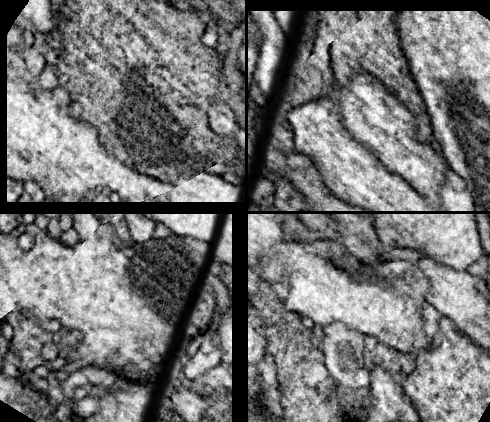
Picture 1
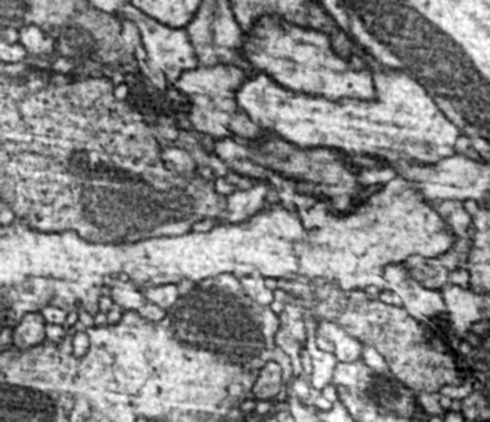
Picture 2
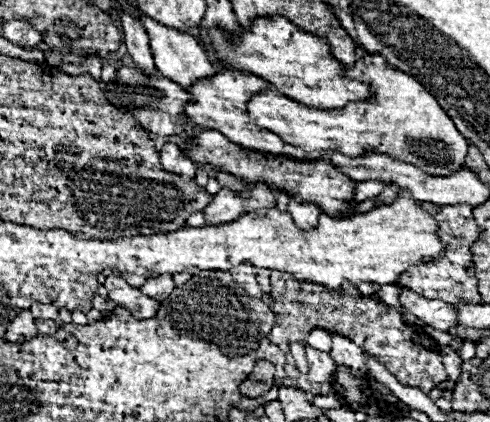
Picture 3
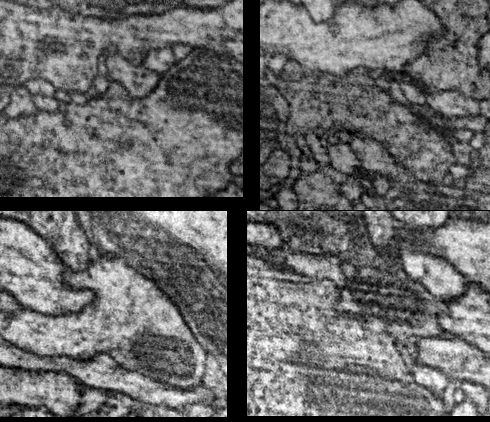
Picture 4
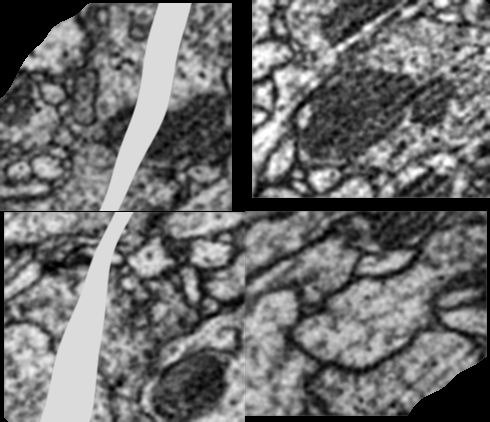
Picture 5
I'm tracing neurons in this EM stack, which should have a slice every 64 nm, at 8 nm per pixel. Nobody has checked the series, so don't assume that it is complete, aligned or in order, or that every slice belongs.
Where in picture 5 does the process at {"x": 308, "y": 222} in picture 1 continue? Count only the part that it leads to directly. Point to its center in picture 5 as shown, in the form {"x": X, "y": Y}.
{"x": 202, "y": 254}

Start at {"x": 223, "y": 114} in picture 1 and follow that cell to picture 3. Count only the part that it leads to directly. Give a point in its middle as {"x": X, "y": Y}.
{"x": 173, "y": 159}

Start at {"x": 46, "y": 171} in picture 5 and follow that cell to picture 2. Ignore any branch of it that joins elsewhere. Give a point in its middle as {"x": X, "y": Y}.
{"x": 324, "y": 363}

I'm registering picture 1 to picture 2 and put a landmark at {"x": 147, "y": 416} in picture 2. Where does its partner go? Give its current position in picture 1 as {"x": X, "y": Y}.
{"x": 63, "y": 322}

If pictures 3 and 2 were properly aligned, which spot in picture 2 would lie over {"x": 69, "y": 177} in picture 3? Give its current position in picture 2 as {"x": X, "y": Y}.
{"x": 77, "y": 183}

